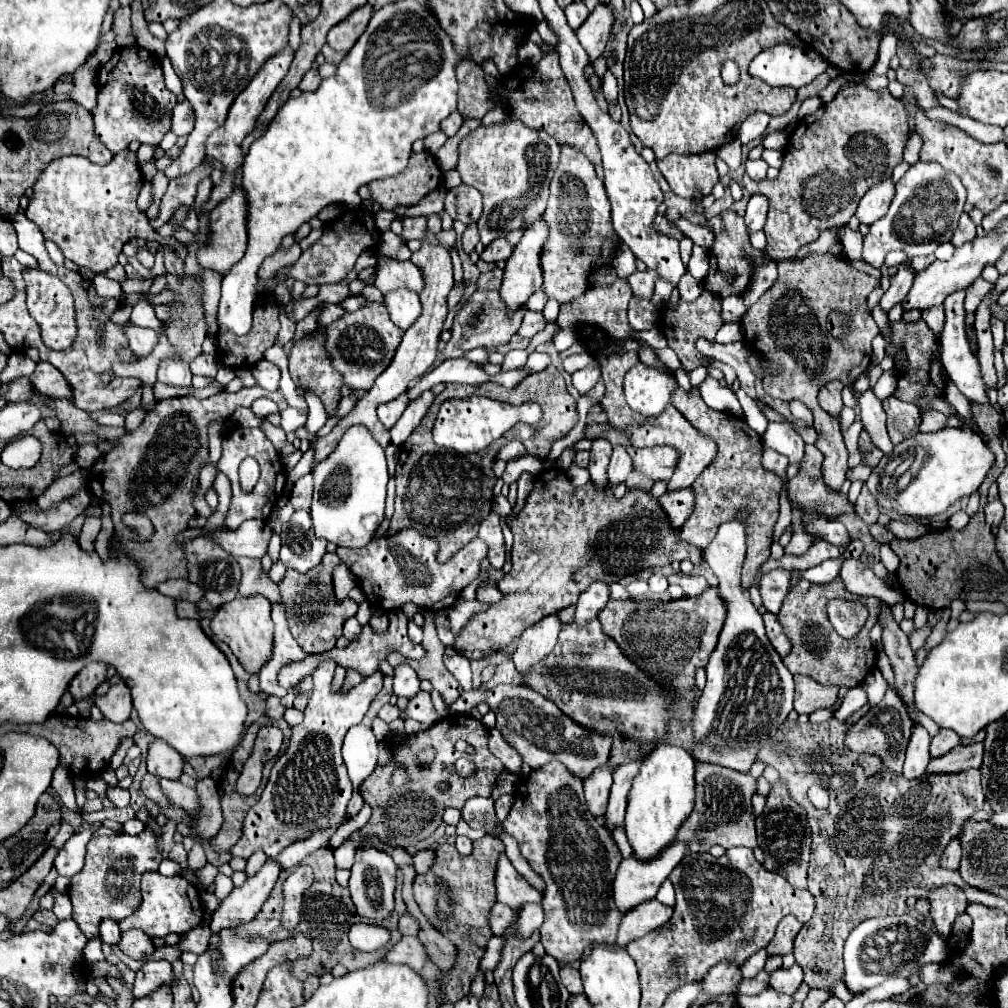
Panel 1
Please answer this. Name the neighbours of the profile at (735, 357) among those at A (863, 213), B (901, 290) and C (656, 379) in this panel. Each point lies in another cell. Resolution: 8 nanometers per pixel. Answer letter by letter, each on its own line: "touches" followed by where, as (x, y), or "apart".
A: apart
B: apart
C: apart

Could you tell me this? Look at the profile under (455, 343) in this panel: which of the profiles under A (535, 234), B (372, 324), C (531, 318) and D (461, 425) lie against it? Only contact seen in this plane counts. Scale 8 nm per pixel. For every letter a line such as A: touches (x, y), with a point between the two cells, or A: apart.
A: touches (505, 302)
B: apart
C: touches (521, 321)
D: apart

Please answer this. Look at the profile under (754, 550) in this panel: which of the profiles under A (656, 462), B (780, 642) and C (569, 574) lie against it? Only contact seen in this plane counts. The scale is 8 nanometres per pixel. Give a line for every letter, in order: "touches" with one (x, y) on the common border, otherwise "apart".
A: apart
B: apart
C: touches (687, 541)

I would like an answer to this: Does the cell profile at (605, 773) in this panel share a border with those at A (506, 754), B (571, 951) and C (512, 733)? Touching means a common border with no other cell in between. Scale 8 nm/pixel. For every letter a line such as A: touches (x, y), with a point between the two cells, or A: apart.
A: apart
B: touches (586, 801)
C: touches (595, 769)

